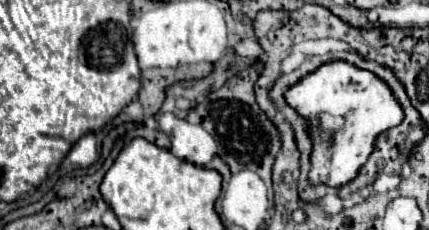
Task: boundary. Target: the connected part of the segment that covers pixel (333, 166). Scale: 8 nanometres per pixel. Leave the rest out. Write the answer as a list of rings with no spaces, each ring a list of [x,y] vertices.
[[[344,60],[318,66],[314,72],[292,84],[284,92],[284,98],[308,124],[308,134],[312,138],[308,180],[332,188],[352,182],[372,154],[378,136],[404,120],[404,110],[388,84],[376,74],[360,70]]]

